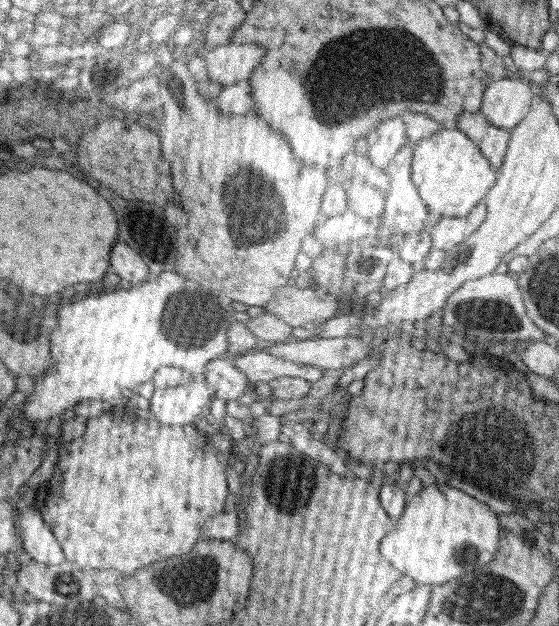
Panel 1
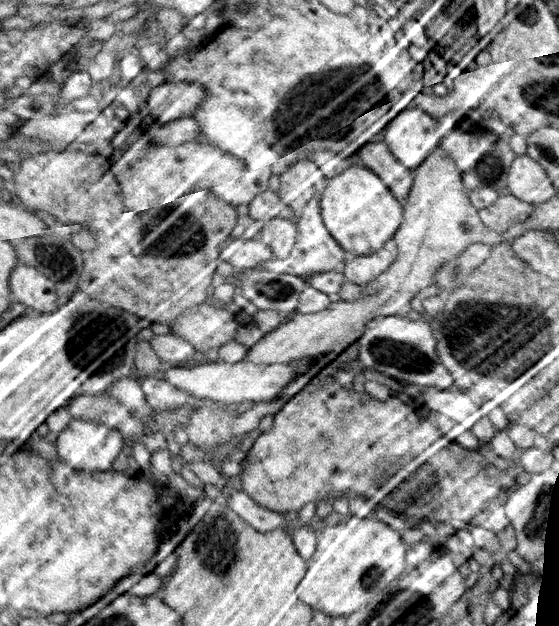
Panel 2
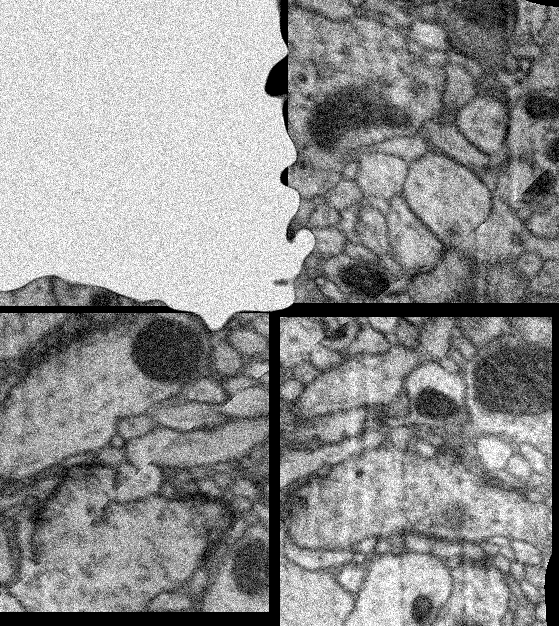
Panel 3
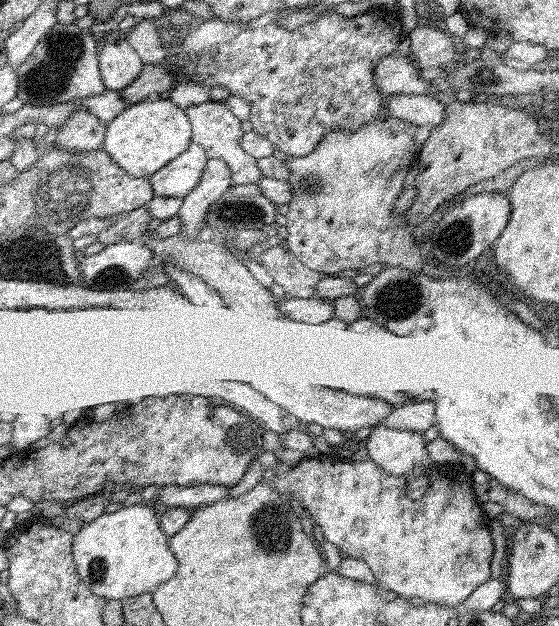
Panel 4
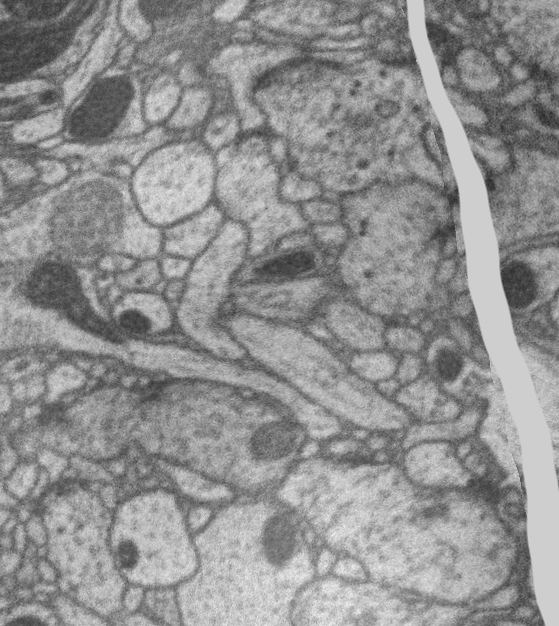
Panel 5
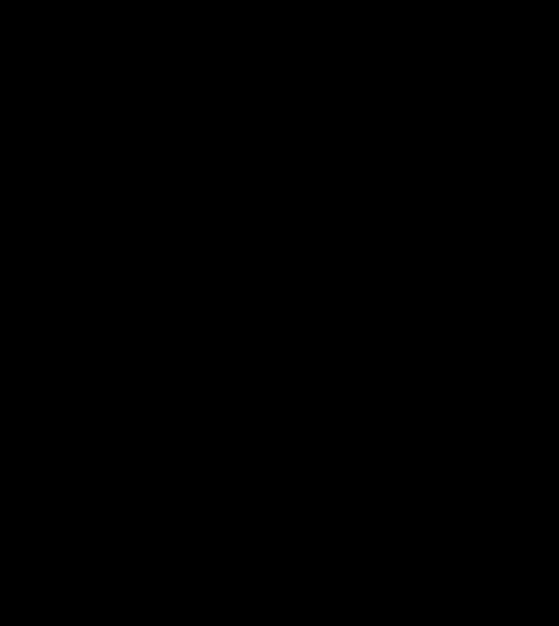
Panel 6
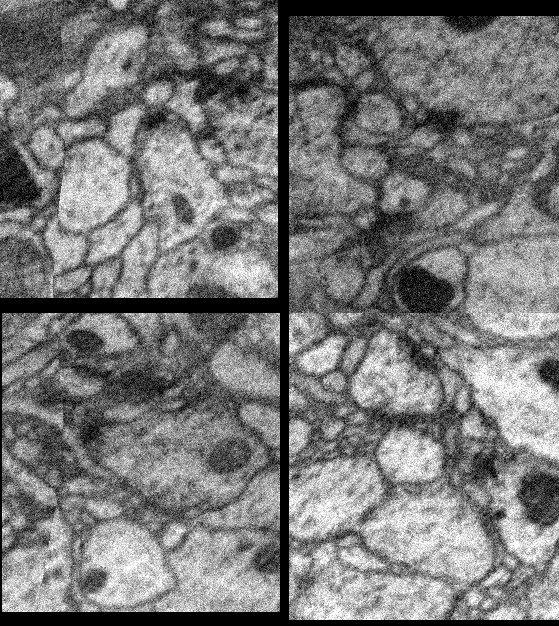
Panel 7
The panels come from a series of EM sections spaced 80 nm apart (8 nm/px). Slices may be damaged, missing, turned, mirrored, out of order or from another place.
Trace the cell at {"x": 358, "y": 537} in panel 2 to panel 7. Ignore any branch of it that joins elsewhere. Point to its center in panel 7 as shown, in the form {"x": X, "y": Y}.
{"x": 123, "y": 564}

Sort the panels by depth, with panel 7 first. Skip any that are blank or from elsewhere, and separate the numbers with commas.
7, 5, 4, 3, 2, 1

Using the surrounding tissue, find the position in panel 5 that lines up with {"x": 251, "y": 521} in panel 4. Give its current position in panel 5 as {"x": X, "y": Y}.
{"x": 260, "y": 523}

